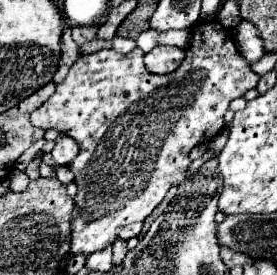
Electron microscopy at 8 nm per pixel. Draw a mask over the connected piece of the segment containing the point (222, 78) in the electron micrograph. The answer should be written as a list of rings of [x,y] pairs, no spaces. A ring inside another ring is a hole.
[[[218,21],[198,23],[192,27],[192,43],[186,47],[186,59],[178,71],[168,75],[154,75],[145,68],[144,53],[134,49],[122,55],[114,49],[98,51],[94,55],[80,55],[70,67],[66,79],[56,85],[56,93],[32,113],[32,125],[40,129],[56,129],[72,137],[80,153],[68,163],[78,185],[72,213],[72,249],[70,253],[90,255],[104,249],[118,239],[118,233],[136,221],[144,221],[156,205],[162,203],[170,187],[186,179],[190,167],[190,151],[196,145],[212,141],[224,129],[224,113],[232,99],[242,97],[248,89],[258,85],[258,75],[252,73],[248,61],[238,53],[230,31]]]

